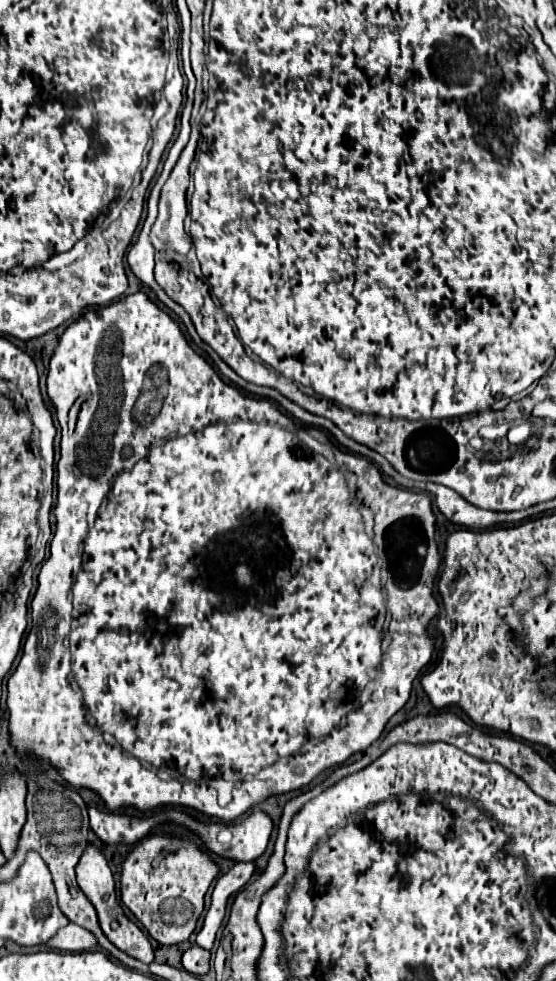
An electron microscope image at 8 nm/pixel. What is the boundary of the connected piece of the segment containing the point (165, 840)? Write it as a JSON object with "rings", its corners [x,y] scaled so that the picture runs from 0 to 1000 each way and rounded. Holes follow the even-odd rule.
{"rings":[[[304,849],[268,851],[228,870],[218,882],[218,918],[282,961],[318,963],[347,951],[365,931],[365,914],[390,892],[394,882],[336,853]],[[304,861],[322,861],[322,865],[308,867]]]}

